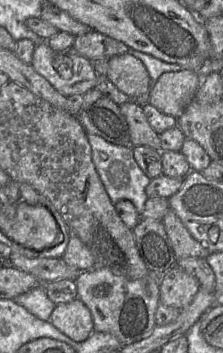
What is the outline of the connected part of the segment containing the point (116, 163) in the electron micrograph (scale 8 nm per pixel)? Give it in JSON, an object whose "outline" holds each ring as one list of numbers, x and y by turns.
{"outline":[[86,134,91,147,91,159,96,172,113,204,120,200,129,200,133,203,139,214,144,209,147,200,146,187,151,179,141,170,134,159,133,147,110,143,104,138]]}

